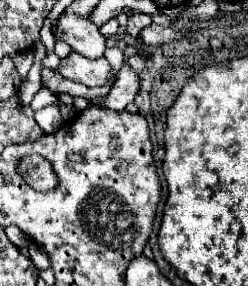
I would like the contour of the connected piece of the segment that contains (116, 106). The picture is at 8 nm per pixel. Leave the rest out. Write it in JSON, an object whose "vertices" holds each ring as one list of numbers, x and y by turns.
{"vertices":[[124,65,120,69,110,93,106,97,98,99,96,105,108,107,114,111,124,111,124,107,134,101,134,97,138,93,138,85,140,85,140,77,134,73,134,69,126,69,126,65]]}

